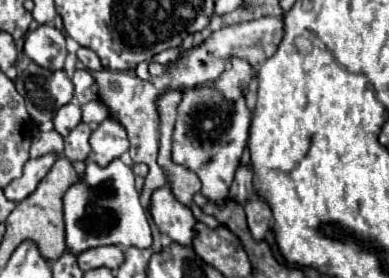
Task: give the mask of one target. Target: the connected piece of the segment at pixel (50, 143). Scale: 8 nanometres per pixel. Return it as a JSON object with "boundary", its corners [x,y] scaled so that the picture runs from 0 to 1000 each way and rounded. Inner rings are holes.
{"boundary":[[[123,471],[123,478],[108,478],[103,493],[82,500],[82,529],[77,529],[77,565],[108,565],[118,550],[134,550],[134,543],[159,543],[165,536],[165,493],[144,471]]]}

